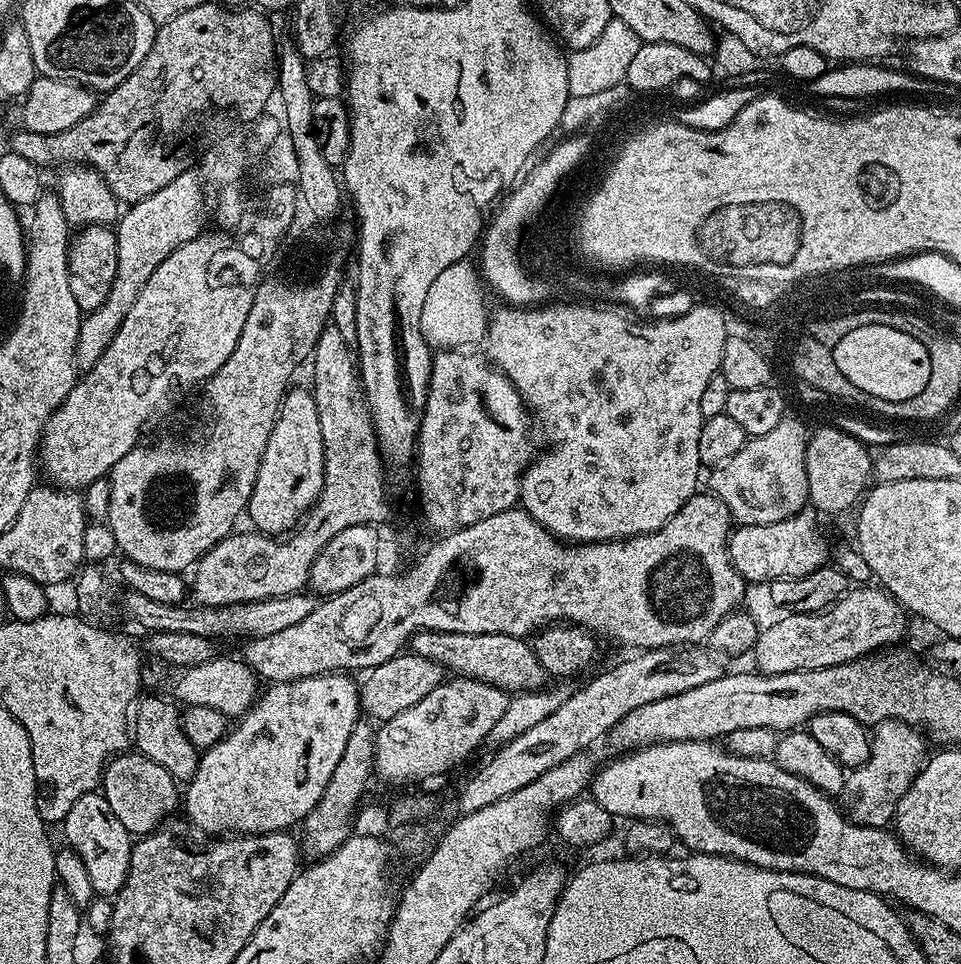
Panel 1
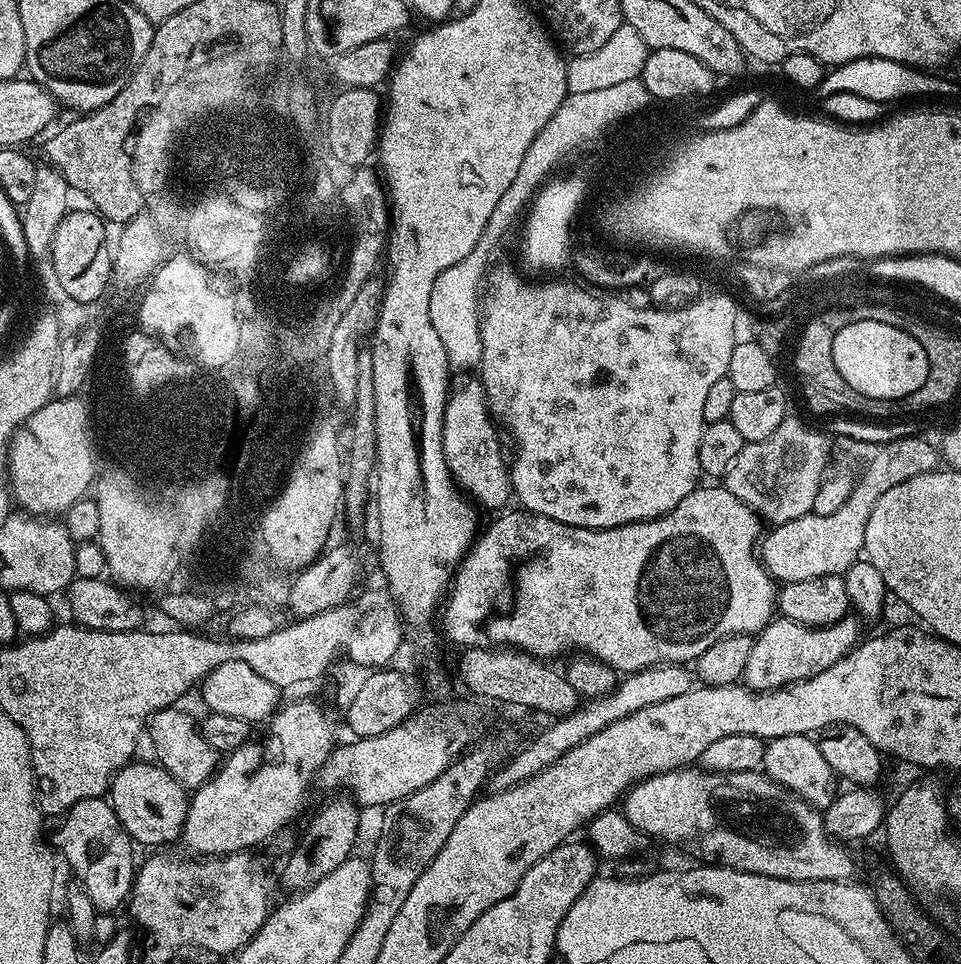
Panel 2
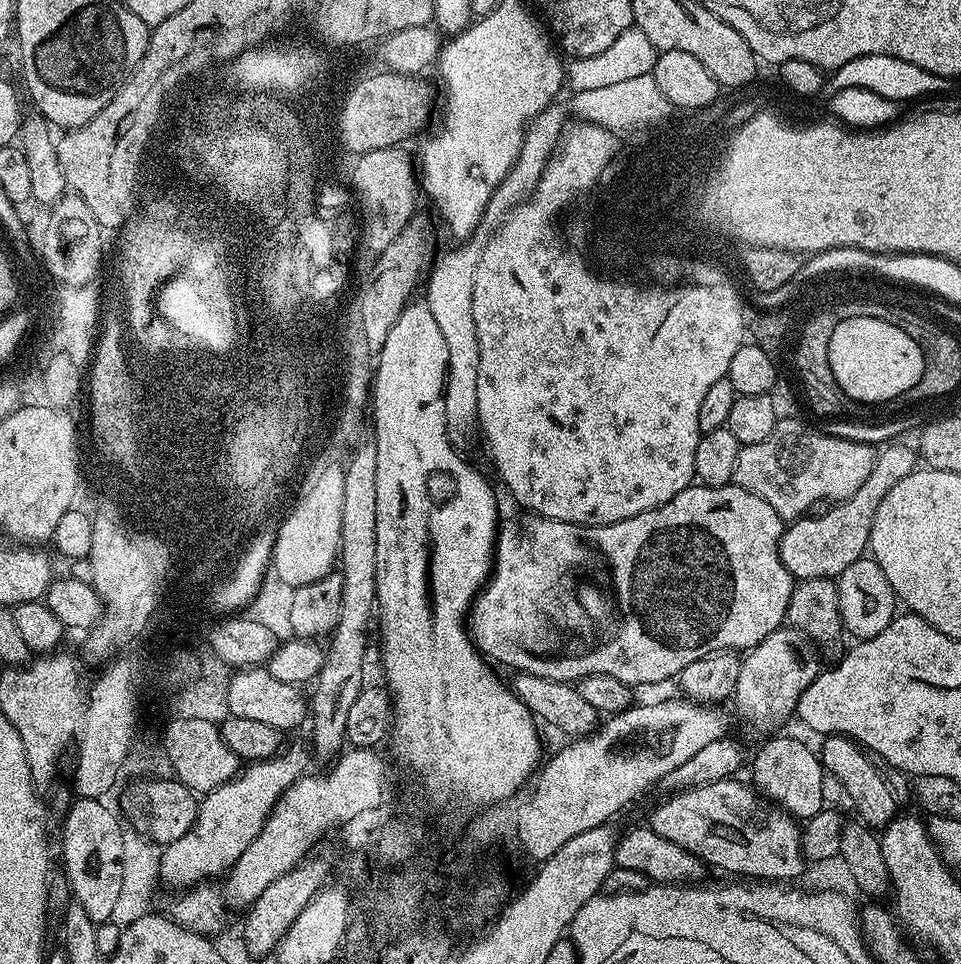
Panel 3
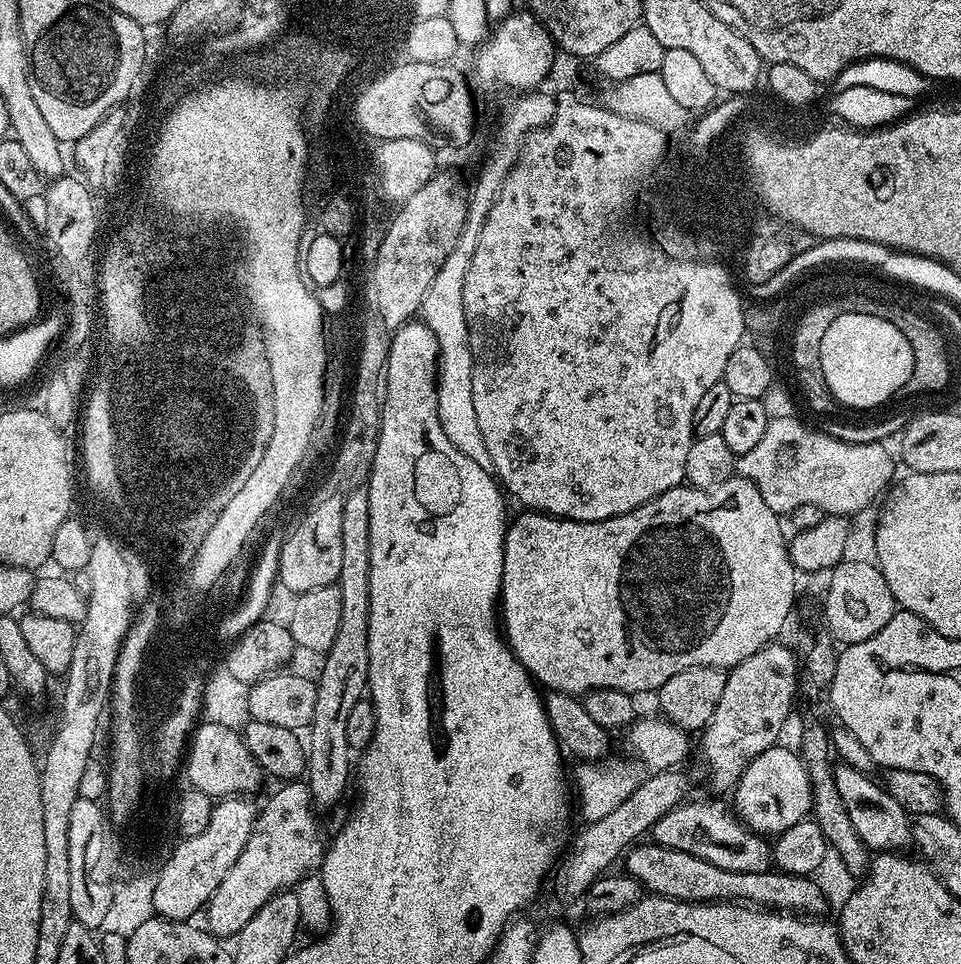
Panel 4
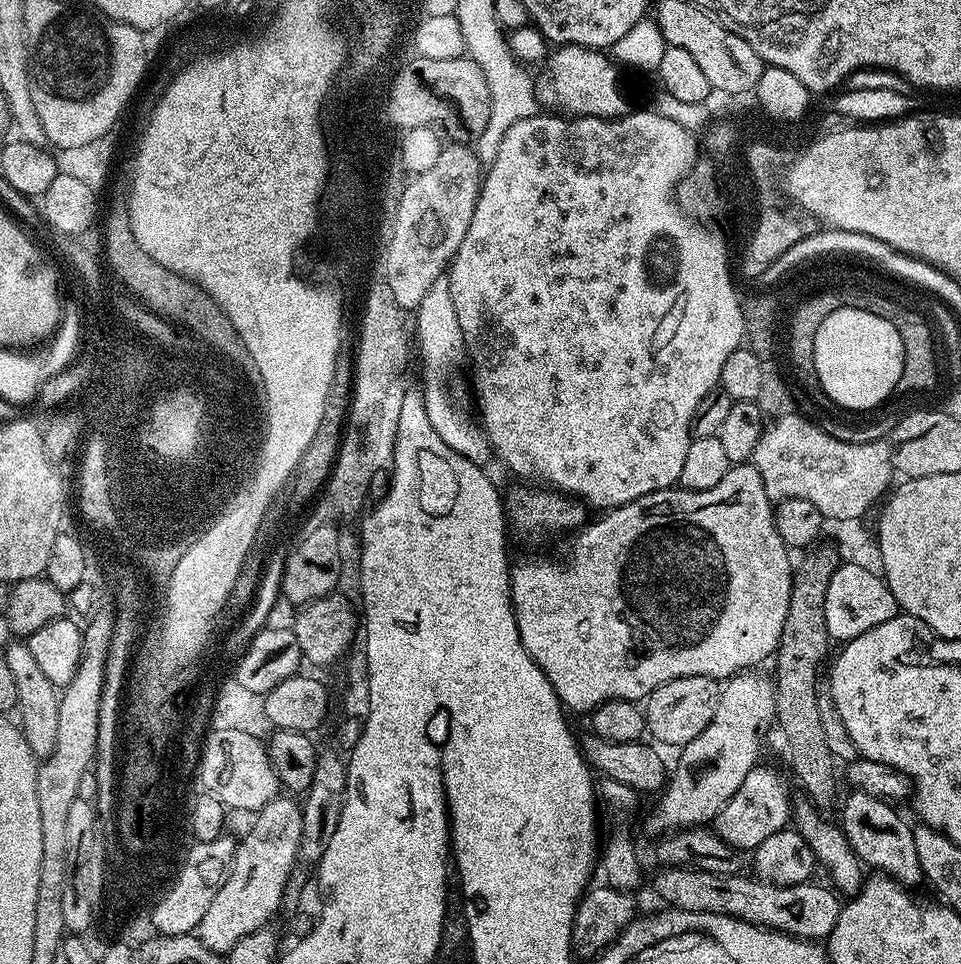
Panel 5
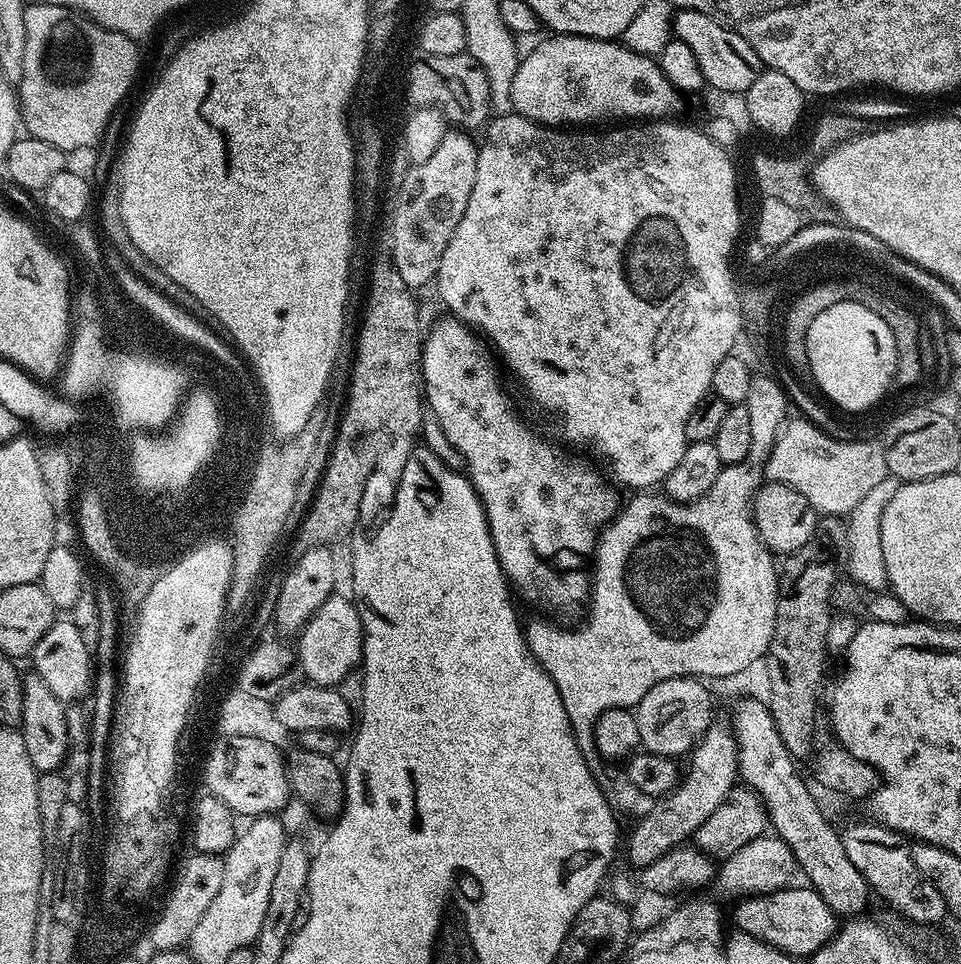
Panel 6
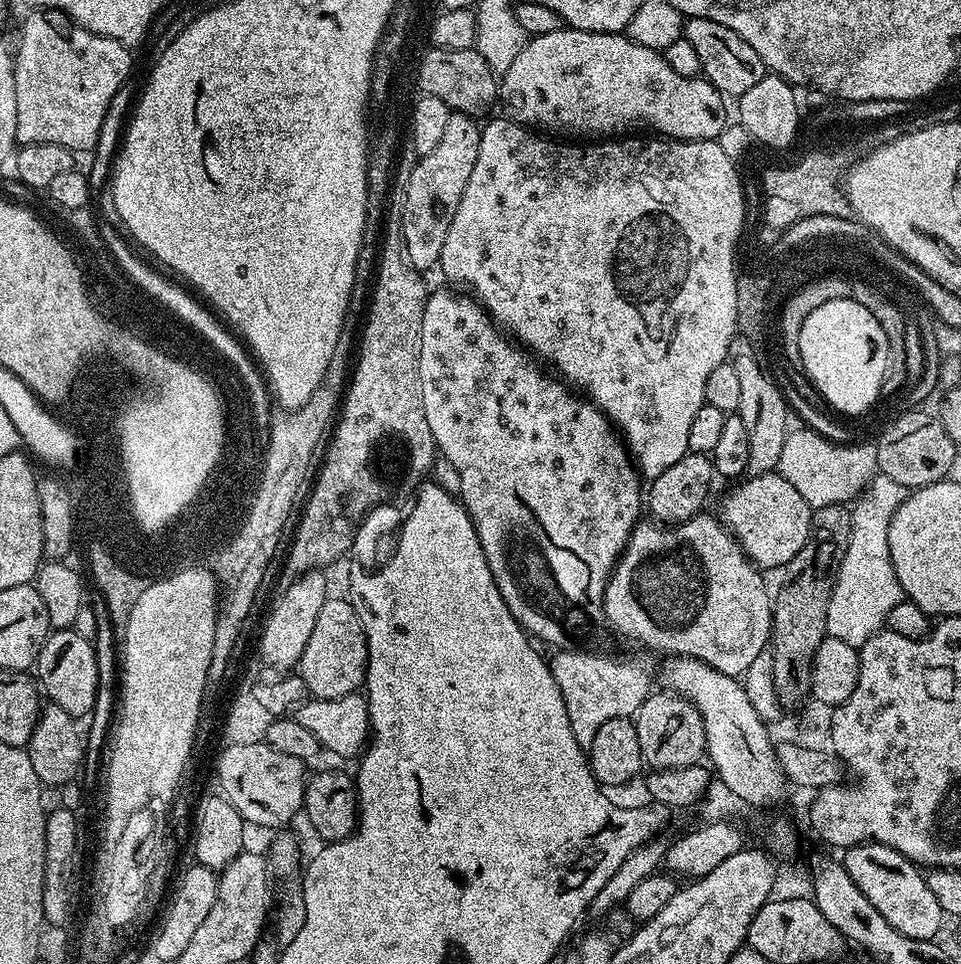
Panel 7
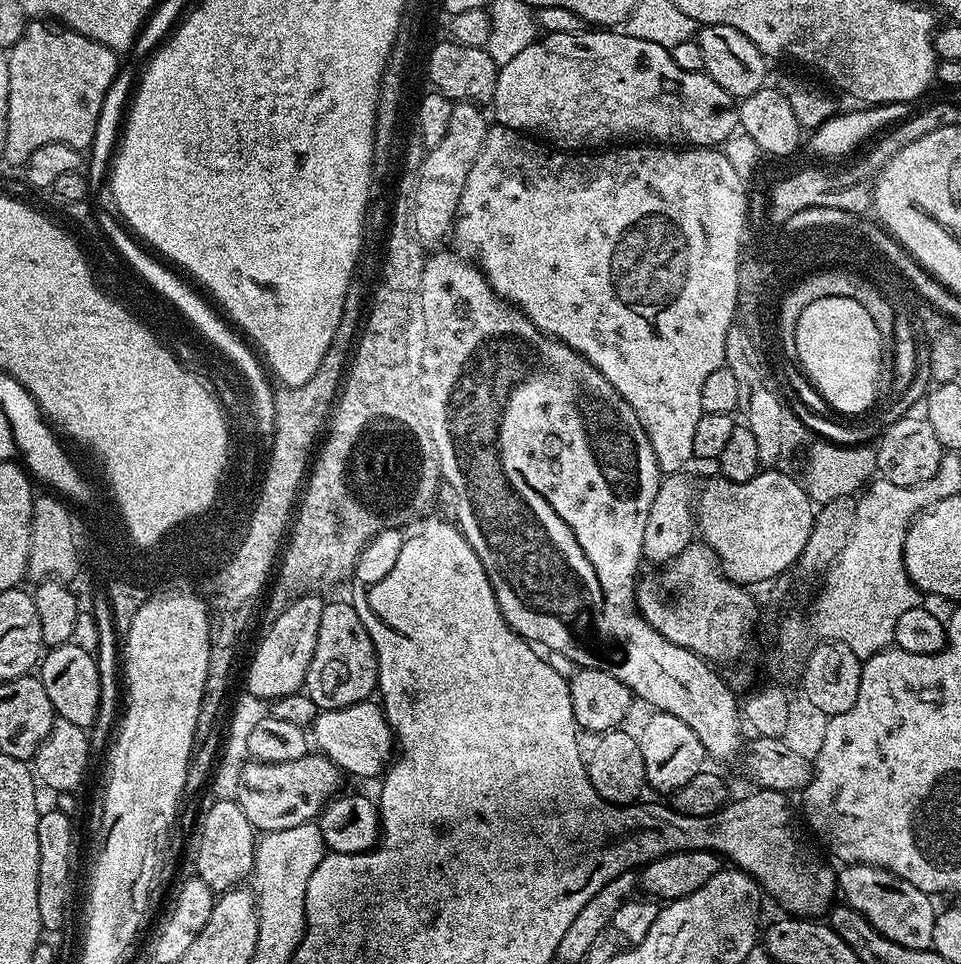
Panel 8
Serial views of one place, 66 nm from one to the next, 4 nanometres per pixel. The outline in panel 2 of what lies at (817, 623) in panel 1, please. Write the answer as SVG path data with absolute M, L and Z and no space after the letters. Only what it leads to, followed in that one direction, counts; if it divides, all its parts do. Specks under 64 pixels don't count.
M785 618L769 620L761 632L755 633L749 658L746 659L743 683L755 691L766 692L822 674L822 670L834 666L834 662L856 647L862 636L859 623L859 619L845 618L824 627L808 627Z

